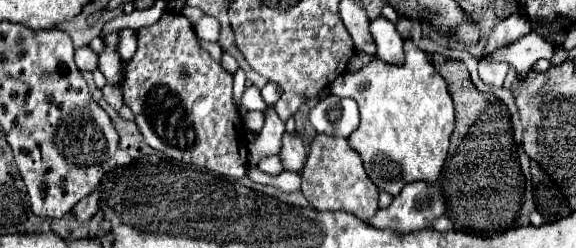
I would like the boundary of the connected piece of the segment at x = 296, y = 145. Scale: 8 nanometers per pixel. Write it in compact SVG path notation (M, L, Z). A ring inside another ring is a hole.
M284 133L282 151L280 151L280 159L284 163L284 169L294 171L294 173L302 171L304 161L306 161L306 151L308 151L306 141L296 137L294 133Z

